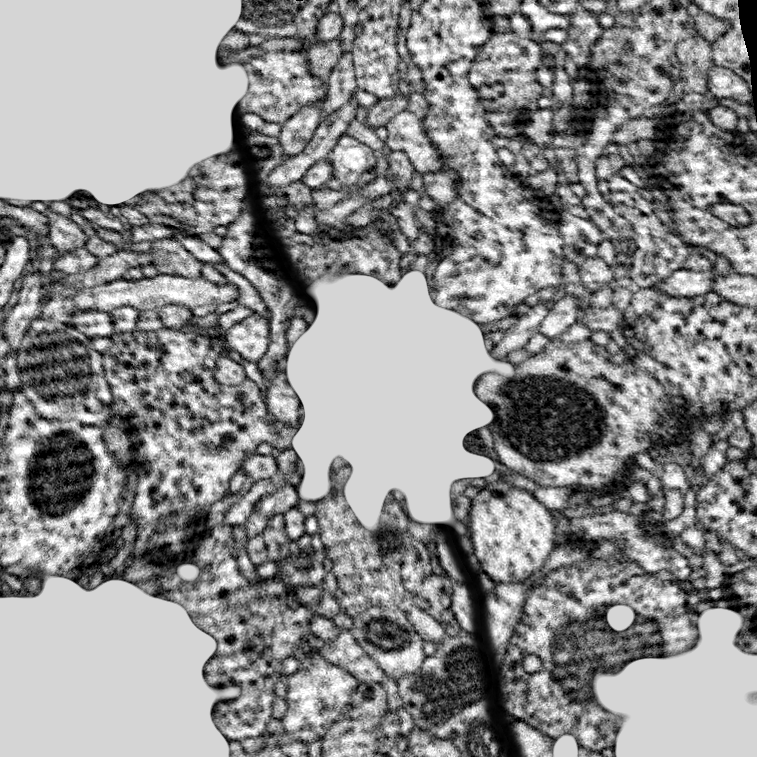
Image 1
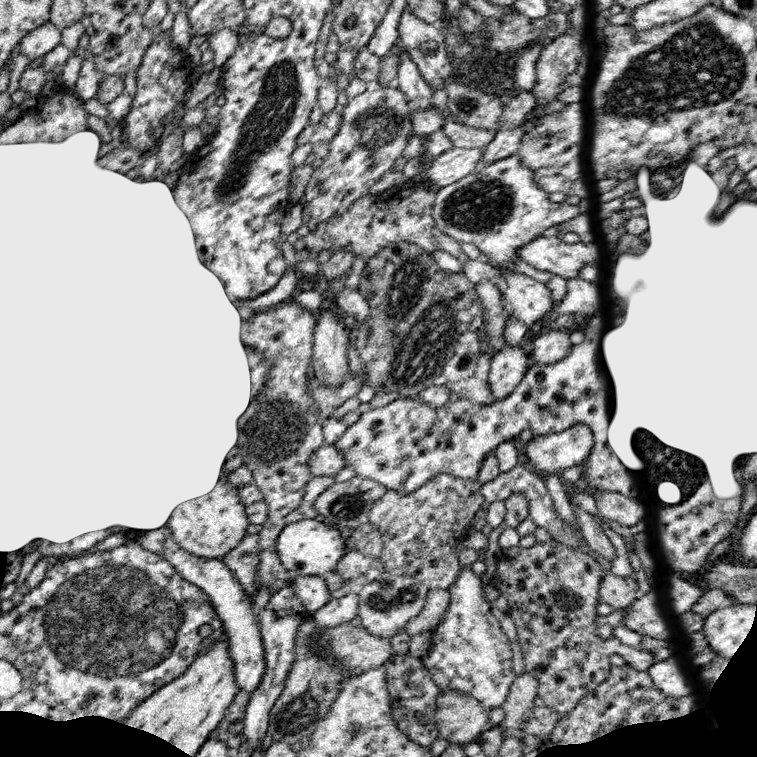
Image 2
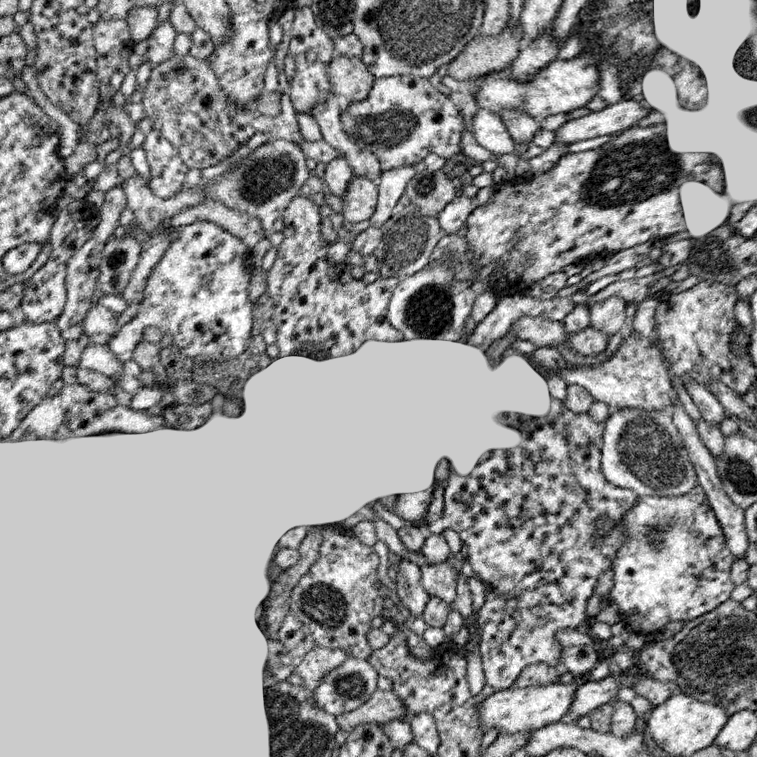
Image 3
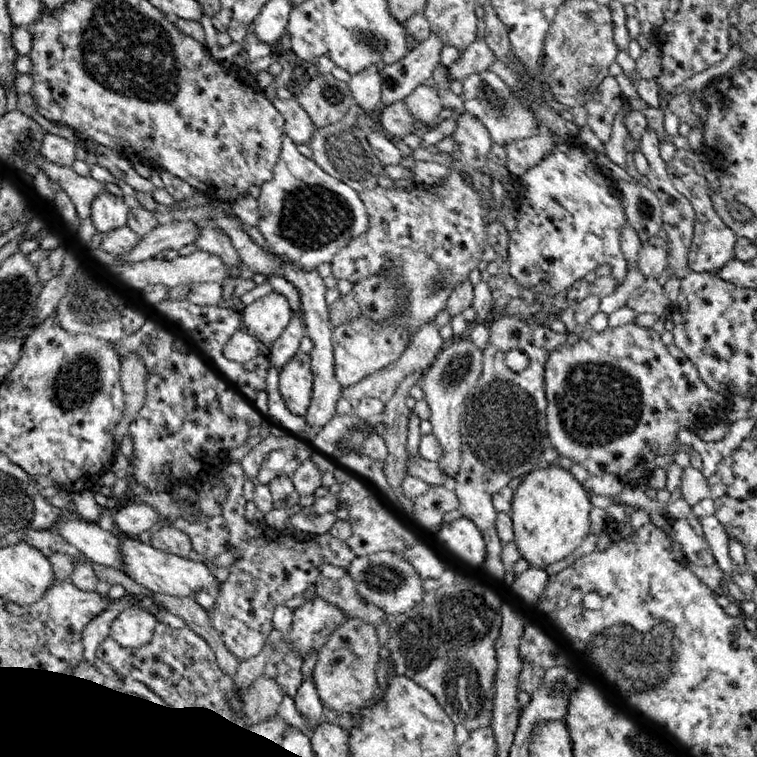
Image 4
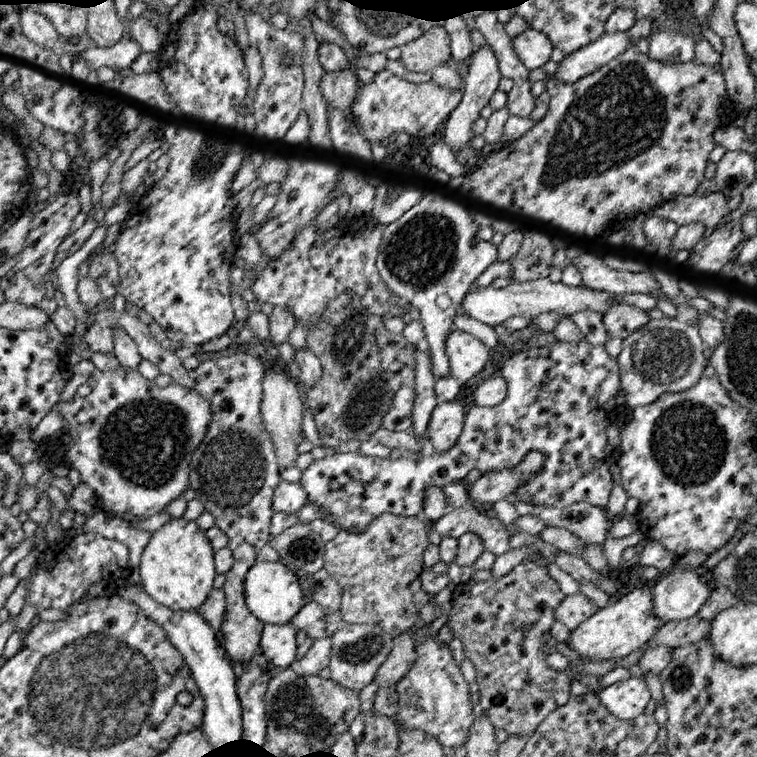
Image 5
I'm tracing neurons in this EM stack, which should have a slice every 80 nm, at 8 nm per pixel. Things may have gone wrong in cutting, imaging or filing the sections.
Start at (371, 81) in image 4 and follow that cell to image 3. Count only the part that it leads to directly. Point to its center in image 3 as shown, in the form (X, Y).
(392, 184)

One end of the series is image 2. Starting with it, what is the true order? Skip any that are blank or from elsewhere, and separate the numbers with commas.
2, 5, 1, 4, 3

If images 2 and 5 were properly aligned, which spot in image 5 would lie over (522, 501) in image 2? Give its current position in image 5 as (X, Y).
(477, 531)

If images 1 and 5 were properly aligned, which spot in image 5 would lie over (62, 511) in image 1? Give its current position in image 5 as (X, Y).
(685, 478)

